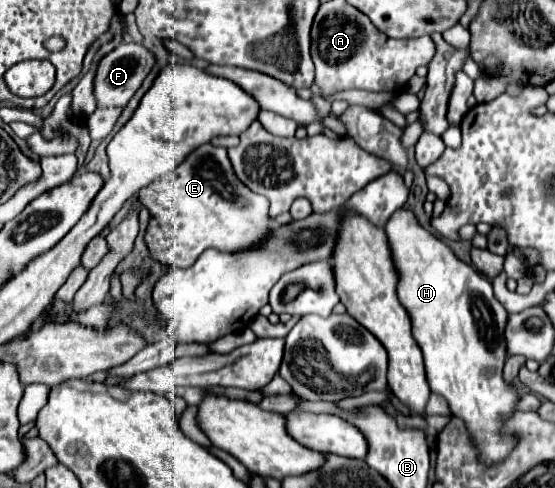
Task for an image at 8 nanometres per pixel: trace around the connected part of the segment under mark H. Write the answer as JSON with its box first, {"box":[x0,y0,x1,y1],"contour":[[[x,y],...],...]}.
{"box":[385,211,521,467],"contour":[[[397,211],[397,215],[393,215],[393,219],[385,225],[385,231],[389,235],[389,245],[393,247],[393,261],[399,265],[397,271],[401,271],[401,287],[397,295],[401,295],[401,303],[405,303],[405,309],[413,319],[413,337],[423,351],[431,391],[449,403],[453,417],[463,419],[471,445],[477,451],[477,459],[485,467],[503,463],[519,443],[519,433],[505,433],[503,427],[517,411],[517,403],[521,399],[519,387],[503,379],[503,363],[507,359],[505,327],[509,313],[495,299],[491,281],[487,281],[475,267],[459,261],[443,241],[417,223],[411,211]]]}

